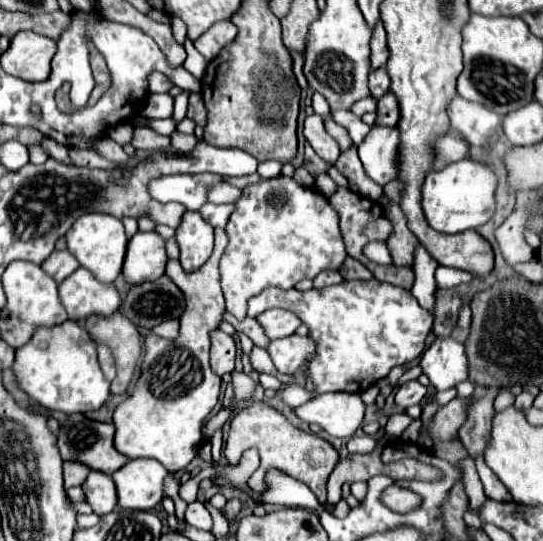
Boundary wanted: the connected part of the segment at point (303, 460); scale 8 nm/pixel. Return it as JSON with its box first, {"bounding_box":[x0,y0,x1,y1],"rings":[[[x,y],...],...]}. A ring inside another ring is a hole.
{"bounding_box":[225,401,339,503],"rings":[[[247,401],[247,405],[243,409],[239,409],[239,413],[231,419],[231,429],[229,429],[229,439],[227,439],[227,447],[225,447],[225,457],[229,459],[231,465],[239,465],[241,455],[247,449],[251,449],[251,447],[255,447],[259,451],[259,457],[261,457],[259,469],[247,481],[247,485],[253,491],[265,493],[267,491],[267,481],[265,481],[267,471],[269,469],[279,469],[285,475],[305,483],[315,493],[319,503],[325,503],[325,497],[327,497],[325,483],[327,483],[327,477],[331,475],[331,471],[335,469],[335,465],[339,461],[339,453],[331,447],[331,443],[327,443],[319,435],[305,433],[305,431],[293,427],[269,403]]]}

